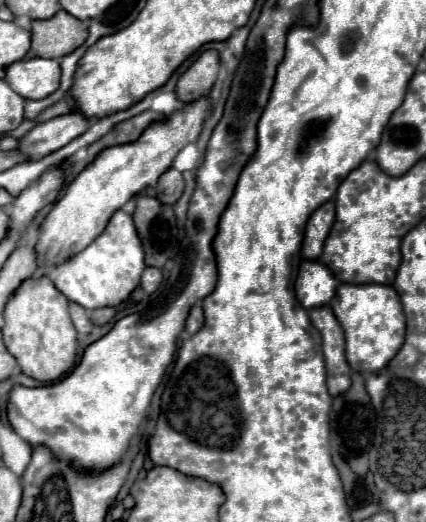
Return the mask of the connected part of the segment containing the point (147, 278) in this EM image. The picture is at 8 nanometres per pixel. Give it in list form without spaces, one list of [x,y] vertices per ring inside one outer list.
[[[146,267],[146,271],[142,273],[142,289],[146,291],[146,293],[154,293],[158,287],[160,287],[160,283],[162,283],[162,279],[164,279],[164,275],[162,275],[162,271],[160,269],[156,269],[156,267]]]

